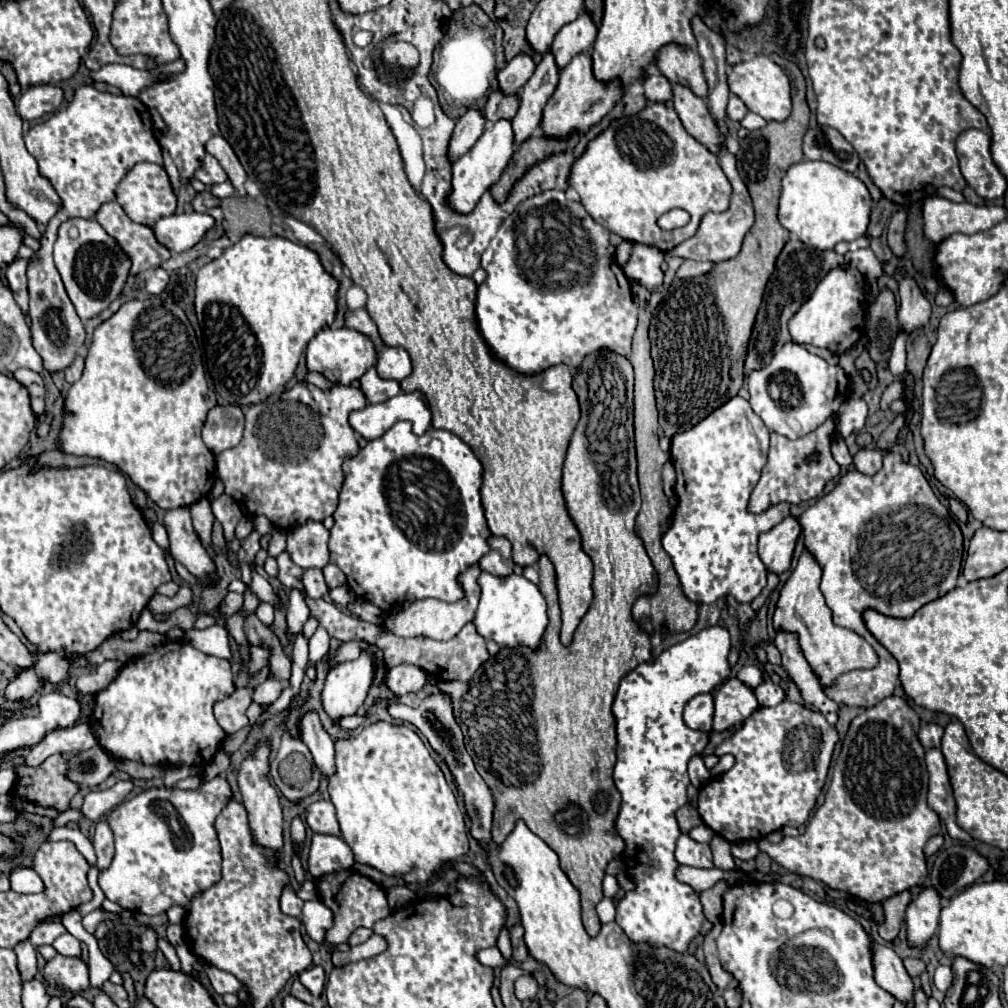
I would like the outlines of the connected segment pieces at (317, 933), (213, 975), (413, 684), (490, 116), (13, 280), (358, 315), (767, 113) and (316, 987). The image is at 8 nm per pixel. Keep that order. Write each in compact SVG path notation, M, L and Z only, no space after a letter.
M319 900L305 902L301 920L303 920L305 930L311 936L311 940L315 940L323 948L327 948L327 952L335 952L335 948L331 944L327 944L327 940L325 940L325 934L333 924L333 912L323 902L319 902Z
M199 960L199 964L201 964L201 968L207 972L209 982L211 982L211 988L213 988L217 994L223 996L223 994L227 994L227 992L233 992L233 994L239 996L241 1004L247 1004L247 994L241 990L241 982L239 982L235 976L231 976L229 972L223 972L223 970L219 970L219 968L211 966L211 964L207 964L205 960Z
M399 664L387 670L385 684L393 694L403 696L403 694L419 692L427 684L427 674L413 664Z
M499 90L491 92L487 98L487 104L483 108L483 116L489 122L497 122L497 120L511 120L515 116L519 108L519 102L515 96L505 96Z
M15 258L9 266L7 266L7 282L9 282L9 288L17 300L17 304L21 306L23 314L27 314L27 264L29 260L25 258Z
M357 310L357 312L347 312L345 316L347 326L355 328L357 332L363 332L363 336L371 336L371 342L375 344L375 348L383 348L383 342L377 334L377 326L373 324L373 320L369 318L369 314L365 310Z
M759 54L755 58L751 58L751 60L735 64L731 68L729 76L727 76L727 84L729 84L731 94L739 96L751 112L763 116L767 122L769 120L785 120L791 114L791 86L789 86L789 78L781 70L781 66L777 66L765 54Z
M311 966L307 970L303 970L299 974L301 984L313 994L313 996L321 996L323 992L323 984L325 984L325 972L321 966Z

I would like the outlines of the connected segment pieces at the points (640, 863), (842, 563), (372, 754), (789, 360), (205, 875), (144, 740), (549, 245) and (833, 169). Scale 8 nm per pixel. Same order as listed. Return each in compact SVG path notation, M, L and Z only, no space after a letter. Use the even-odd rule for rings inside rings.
M707 626L699 634L671 646L661 652L657 658L639 664L633 672L629 672L619 686L619 692L613 702L613 716L617 720L617 764L615 764L615 786L623 798L621 810L617 816L617 832L625 840L623 862L627 866L629 878L637 884L633 892L627 892L625 898L617 906L615 922L625 930L629 940L633 942L649 942L653 946L669 946L675 952L685 952L691 938L699 934L701 924L705 922L703 908L697 892L675 880L677 862L673 858L675 842L681 836L681 830L675 820L675 810L687 802L687 762L693 754L701 752L707 746L707 734L699 730L691 730L683 722L685 704L697 694L711 694L717 686L721 686L729 674L729 656L731 642L729 632L723 626Z
M887 452L883 468L873 476L857 470L843 472L835 488L801 514L803 546L823 570L821 592L833 612L833 622L857 632L879 656L875 668L845 673L835 686L825 688L831 700L869 708L893 694L899 674L897 660L877 646L861 614L865 608L875 608L887 616L909 618L923 604L955 588L963 560L963 536L949 516L949 508L937 500L921 468L907 464L897 452Z
M377 722L359 736L335 742L335 776L329 778L331 802L337 810L343 840L351 846L355 862L367 864L385 876L401 876L407 884L427 884L443 864L455 862L469 850L467 828L457 798L449 788L441 768L407 726Z
M785 344L771 360L769 366L765 366L763 370L755 370L749 374L749 394L751 394L751 408L753 412L763 420L763 424L771 430L771 432L779 432L781 436L787 436L789 440L795 440L799 436L805 436L809 432L813 432L815 428L819 428L827 418L835 416L839 406L847 400L849 396L849 376L843 372L841 366L831 366L827 364L823 358L809 354L805 348L801 348L799 344ZM779 370L789 370L797 382L799 382L799 390L803 394L803 404L795 406L795 408L783 408L777 406L769 392L767 392L767 378L777 374Z
M217 776L197 790L157 786L115 806L107 816L107 822L115 832L115 856L111 866L99 874L99 886L107 900L117 902L129 912L157 916L173 906L187 906L197 892L213 886L221 878L221 848L213 822L231 798L233 792L229 782Z
M171 640L147 656L127 662L117 678L95 696L93 730L99 744L117 760L205 768L227 736L213 716L213 704L231 692L235 686L227 660L207 656L189 642Z
M547 190L547 192L541 192L539 196L533 196L531 200L525 200L525 206L517 206L501 222L495 238L491 240L489 248L481 256L481 268L487 272L487 280L477 288L477 302L475 302L477 328L479 328L479 334L483 336L485 344L489 346L493 358L497 358L499 362L503 362L505 366L509 366L511 370L515 370L519 374L533 376L533 374L539 374L557 364L567 364L567 366L571 366L571 370L577 370L587 354L599 352L599 350L609 350L609 352L615 352L621 356L627 356L631 352L631 338L633 338L633 332L637 326L637 308L633 302L631 284L625 278L621 266L615 262L615 256L611 252L609 234L611 232L607 232L607 228L603 228L601 224L595 224L595 220L591 220L591 216L587 214L587 210L583 208L581 202L569 200L563 190Z
M801 160L783 176L779 222L801 242L819 250L831 250L839 242L853 242L865 234L871 212L867 186L851 172L821 160Z

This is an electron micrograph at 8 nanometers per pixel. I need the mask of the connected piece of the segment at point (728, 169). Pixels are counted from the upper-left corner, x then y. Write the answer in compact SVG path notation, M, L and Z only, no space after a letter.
M723 150L719 154L719 164L725 172L725 176L729 178L731 186L733 186L733 196L731 196L731 206L721 212L721 214L705 214L695 236L691 236L689 240L677 244L673 250L669 250L671 256L679 256L679 258L691 258L691 260L709 260L709 262L723 262L723 260L729 260L733 256L739 254L741 250L741 242L745 238L745 234L751 230L755 221L754 209L751 206L751 198L749 198L749 192L735 168L735 156L727 150Z

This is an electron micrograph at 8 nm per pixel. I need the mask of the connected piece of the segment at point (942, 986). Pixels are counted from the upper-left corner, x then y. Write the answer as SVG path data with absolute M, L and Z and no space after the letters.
M939 966L939 968L935 970L935 986L937 986L941 992L947 992L951 980L953 980L951 966Z

